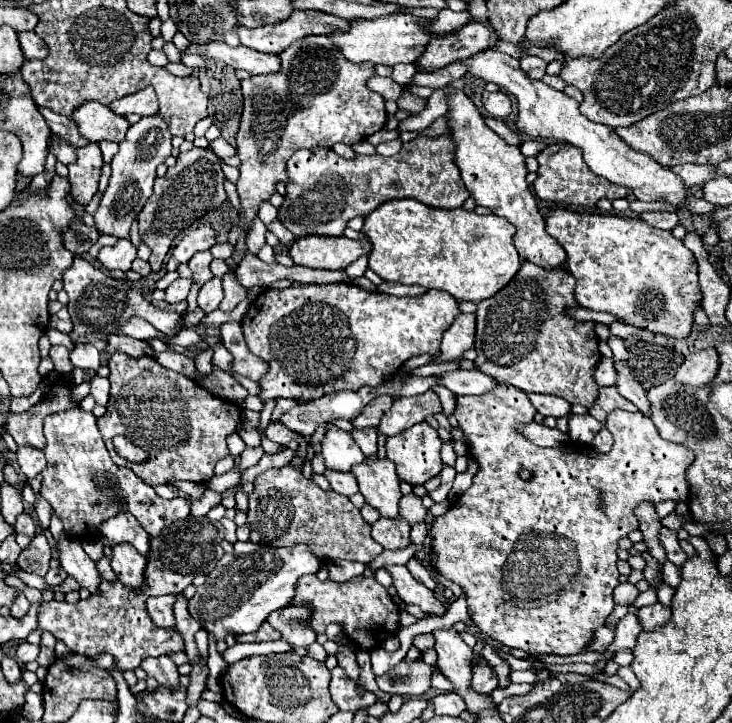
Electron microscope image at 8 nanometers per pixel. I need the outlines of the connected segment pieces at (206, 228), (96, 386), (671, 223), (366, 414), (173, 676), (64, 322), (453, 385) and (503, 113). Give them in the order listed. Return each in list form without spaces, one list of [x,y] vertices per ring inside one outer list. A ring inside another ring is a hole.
[[[201,224],[199,228],[195,228],[187,236],[183,236],[183,240],[173,250],[173,258],[177,258],[181,264],[187,264],[193,254],[197,254],[201,250],[209,250],[215,244],[217,244],[215,230],[209,224]]]
[[[95,376],[91,380],[91,394],[95,396],[97,404],[107,406],[107,402],[109,402],[109,380],[101,378],[101,376]]]
[[[659,210],[659,212],[643,212],[643,214],[639,214],[639,216],[641,216],[645,222],[649,222],[651,226],[663,228],[663,230],[673,230],[673,228],[679,224],[675,212]]]
[[[379,396],[373,402],[369,402],[361,414],[353,420],[355,428],[377,428],[379,420],[383,418],[383,414],[393,406],[395,398],[393,396]]]
[[[169,656],[147,658],[145,662],[141,662],[141,668],[147,672],[147,676],[153,676],[161,686],[179,686],[179,672]]]
[[[63,308],[63,310],[59,310],[57,314],[51,316],[49,328],[59,330],[59,332],[63,332],[63,334],[69,334],[69,330],[73,330],[73,322],[71,322],[71,318],[69,318],[69,314],[67,314],[67,308]]]
[[[457,368],[453,372],[439,374],[439,384],[449,388],[455,396],[459,396],[459,394],[485,394],[497,386],[497,380],[489,378],[479,370]]]
[[[485,92],[483,94],[483,106],[495,118],[507,118],[511,114],[511,100],[505,92],[495,92],[495,94]]]

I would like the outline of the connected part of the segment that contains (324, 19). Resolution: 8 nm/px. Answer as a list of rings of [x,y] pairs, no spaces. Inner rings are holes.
[[[293,10],[291,16],[285,22],[279,24],[267,24],[255,30],[249,28],[237,28],[241,44],[247,48],[253,48],[257,52],[267,52],[267,54],[279,54],[285,50],[291,42],[311,36],[311,34],[331,34],[335,30],[347,32],[349,30],[349,20],[309,10],[309,12],[299,12]]]

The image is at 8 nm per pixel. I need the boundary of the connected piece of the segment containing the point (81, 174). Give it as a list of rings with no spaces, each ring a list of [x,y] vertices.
[[[89,144],[85,148],[77,148],[77,162],[69,166],[69,184],[71,184],[71,198],[79,206],[87,206],[89,200],[97,194],[97,184],[101,176],[101,150],[97,144]]]

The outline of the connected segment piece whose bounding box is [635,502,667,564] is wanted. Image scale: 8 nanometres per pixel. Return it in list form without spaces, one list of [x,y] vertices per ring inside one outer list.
[[[641,502],[635,508],[635,516],[639,518],[639,530],[645,536],[645,544],[649,546],[649,554],[655,556],[663,564],[667,558],[665,558],[665,552],[663,552],[661,544],[657,544],[657,528],[659,528],[661,522],[659,522],[659,516],[655,512],[655,504]]]

